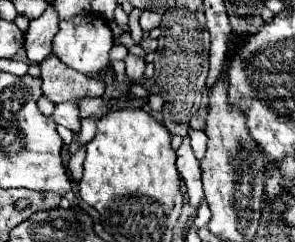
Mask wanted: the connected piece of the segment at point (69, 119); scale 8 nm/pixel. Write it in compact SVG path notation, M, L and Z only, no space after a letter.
M66 101L66 103L60 103L60 105L56 105L56 111L54 111L52 119L54 119L58 125L64 125L64 127L68 127L72 133L80 131L78 105L74 105L72 101Z

